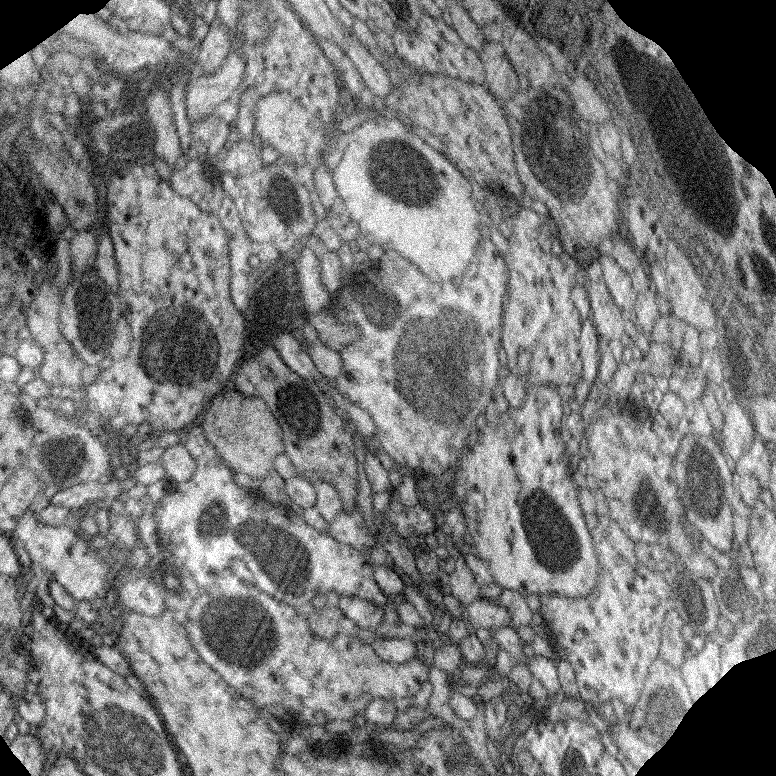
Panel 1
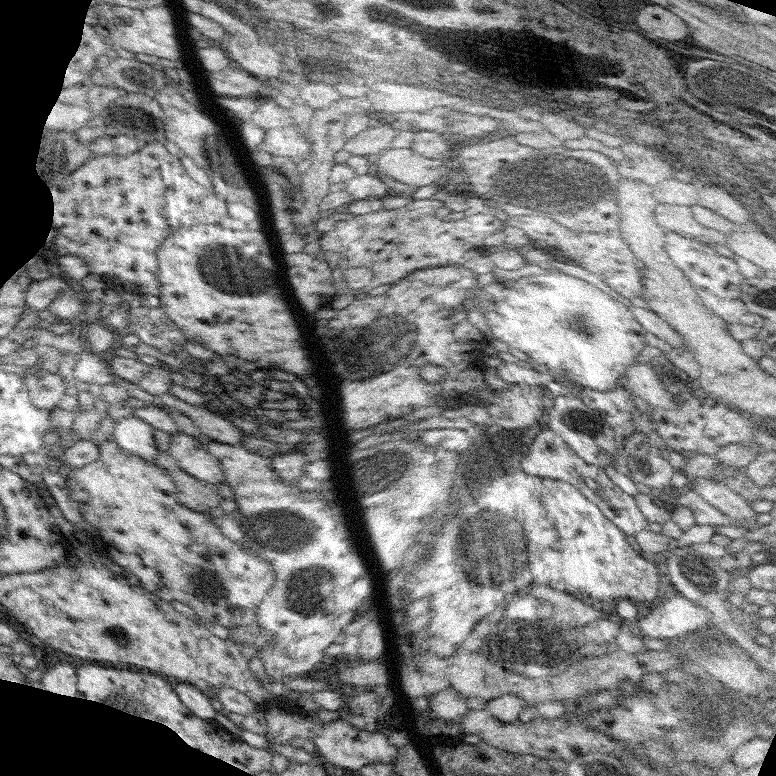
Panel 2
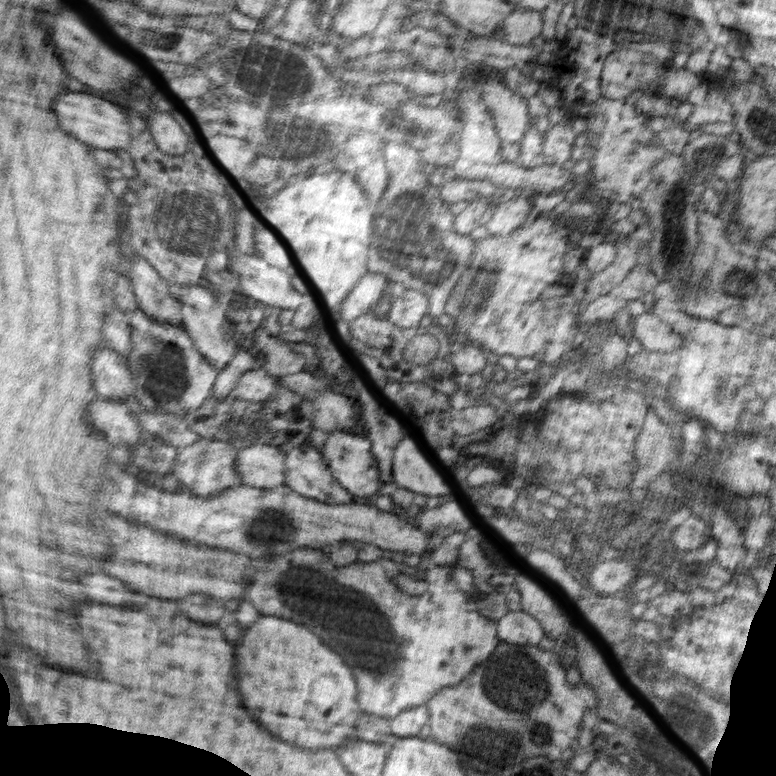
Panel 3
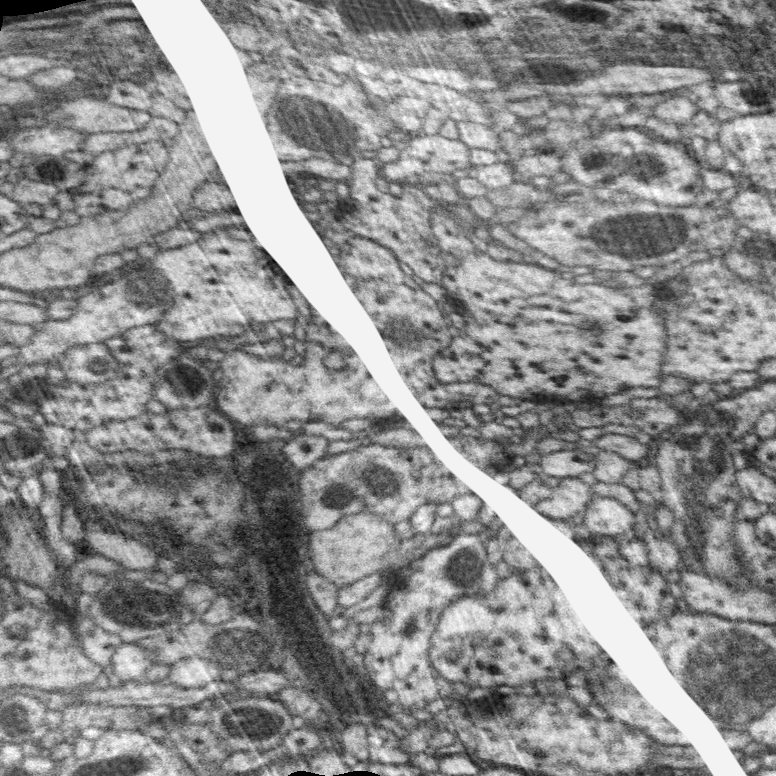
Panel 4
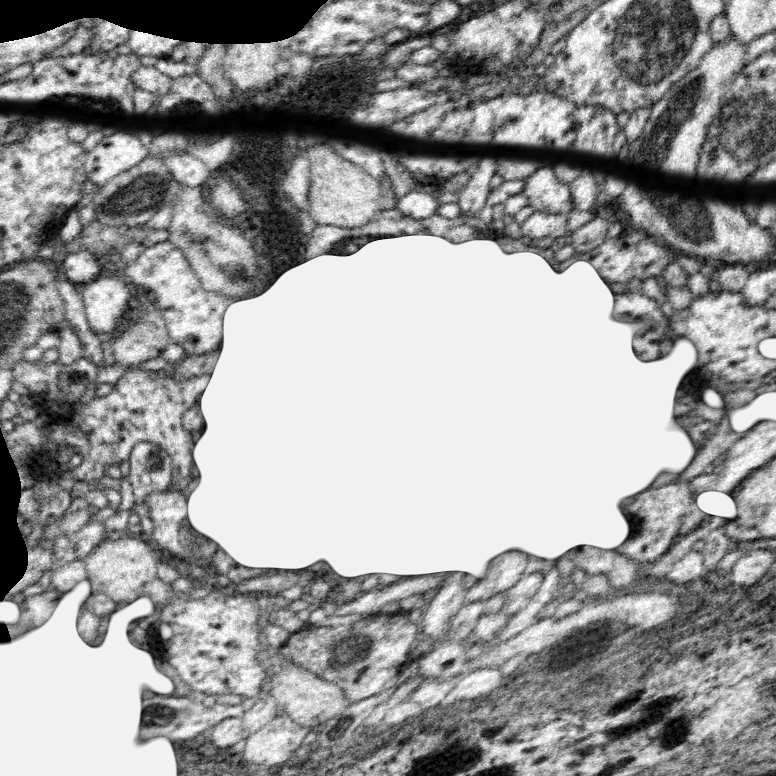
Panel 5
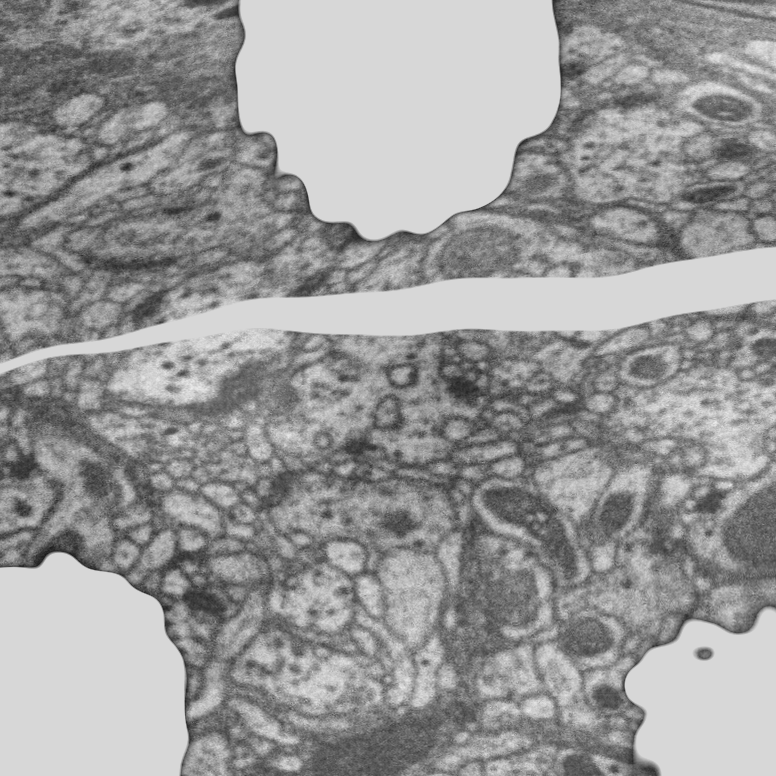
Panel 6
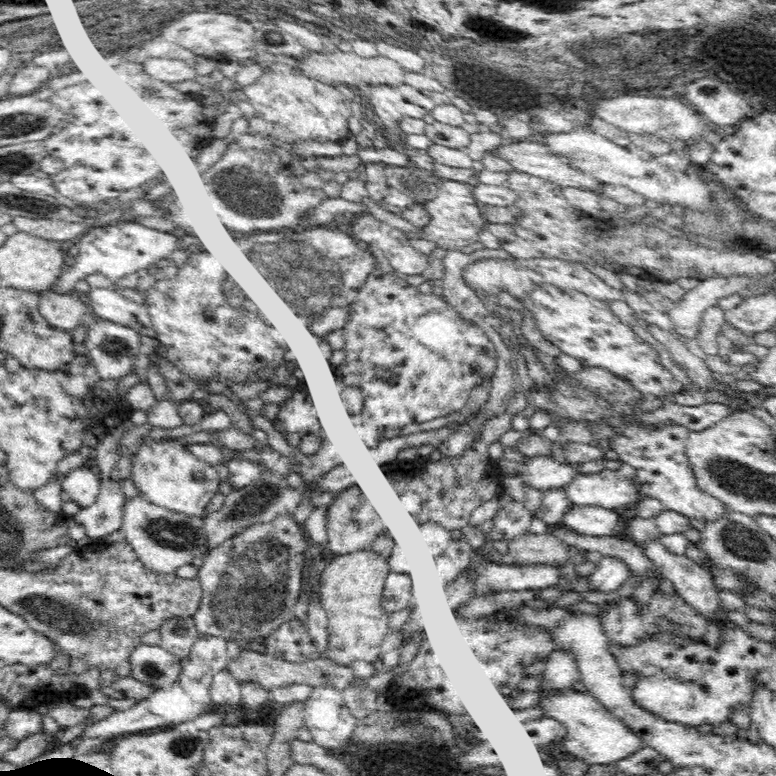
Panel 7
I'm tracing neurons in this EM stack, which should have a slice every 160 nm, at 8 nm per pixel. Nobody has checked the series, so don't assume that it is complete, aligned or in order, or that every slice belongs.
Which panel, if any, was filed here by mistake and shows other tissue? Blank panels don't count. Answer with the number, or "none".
3

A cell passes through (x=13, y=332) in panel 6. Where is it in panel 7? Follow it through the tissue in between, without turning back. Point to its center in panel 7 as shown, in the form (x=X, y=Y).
(x=758, y=313)

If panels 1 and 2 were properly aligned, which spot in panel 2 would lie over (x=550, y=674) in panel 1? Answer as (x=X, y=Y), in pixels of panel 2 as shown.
(x=83, y=291)

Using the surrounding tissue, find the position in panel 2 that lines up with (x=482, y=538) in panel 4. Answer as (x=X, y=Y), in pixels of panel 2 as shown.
(x=260, y=501)

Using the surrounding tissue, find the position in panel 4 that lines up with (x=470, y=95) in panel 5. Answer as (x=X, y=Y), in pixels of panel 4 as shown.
(x=486, y=691)

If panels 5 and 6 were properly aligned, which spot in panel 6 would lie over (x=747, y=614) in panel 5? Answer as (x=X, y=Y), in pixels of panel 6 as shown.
(x=90, y=71)

